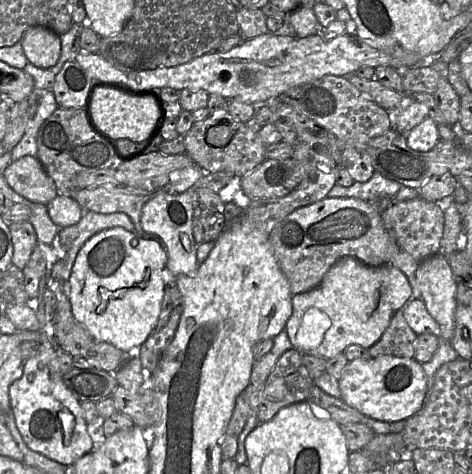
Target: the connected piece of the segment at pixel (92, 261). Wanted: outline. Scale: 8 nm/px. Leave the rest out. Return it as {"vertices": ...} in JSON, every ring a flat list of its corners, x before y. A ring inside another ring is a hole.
{"vertices":[[121,227,103,230,85,242,68,282,75,319,100,341,135,352,155,331,166,285,167,253,157,238]]}

